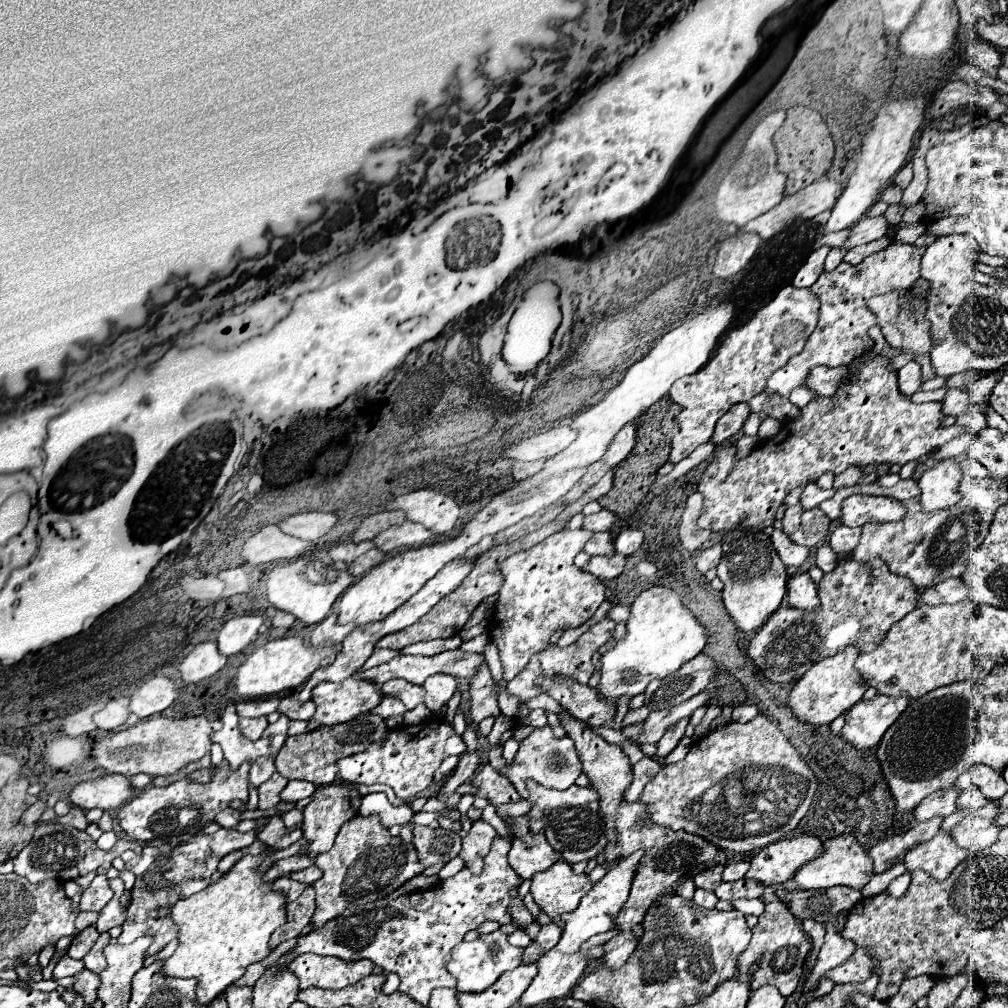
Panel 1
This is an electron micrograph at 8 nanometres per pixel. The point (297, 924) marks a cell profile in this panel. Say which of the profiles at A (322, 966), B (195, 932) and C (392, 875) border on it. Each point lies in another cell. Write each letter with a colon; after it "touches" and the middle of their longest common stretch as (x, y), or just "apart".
A: apart
B: touches (277, 927)
C: touches (315, 902)

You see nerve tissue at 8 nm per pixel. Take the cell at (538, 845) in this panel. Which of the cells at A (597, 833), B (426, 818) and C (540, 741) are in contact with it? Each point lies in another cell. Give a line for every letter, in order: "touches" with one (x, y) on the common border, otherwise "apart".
A: touches (548, 841)
B: apart
C: apart

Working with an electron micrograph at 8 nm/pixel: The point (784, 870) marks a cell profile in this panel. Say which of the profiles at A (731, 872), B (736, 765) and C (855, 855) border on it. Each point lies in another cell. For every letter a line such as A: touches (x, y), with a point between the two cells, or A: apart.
A: touches (748, 868)
B: touches (772, 842)
C: touches (810, 860)

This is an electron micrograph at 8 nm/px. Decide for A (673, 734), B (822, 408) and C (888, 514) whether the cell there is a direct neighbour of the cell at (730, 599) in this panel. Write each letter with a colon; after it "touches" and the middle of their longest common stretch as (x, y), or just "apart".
A: apart
B: touches (742, 526)
C: apart

